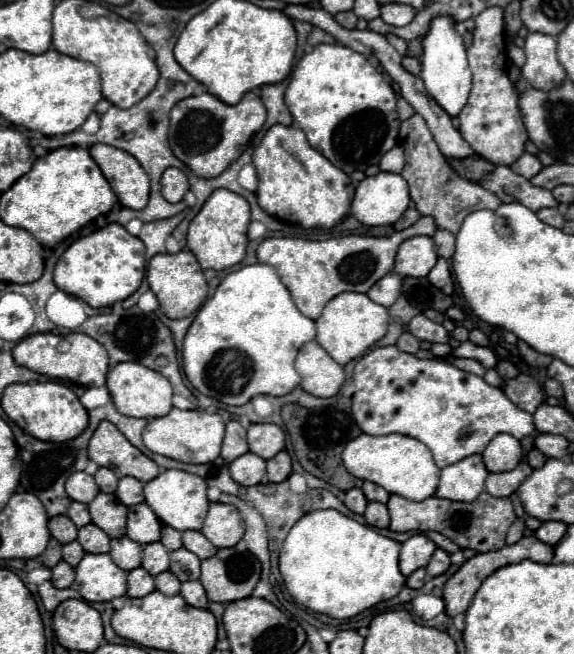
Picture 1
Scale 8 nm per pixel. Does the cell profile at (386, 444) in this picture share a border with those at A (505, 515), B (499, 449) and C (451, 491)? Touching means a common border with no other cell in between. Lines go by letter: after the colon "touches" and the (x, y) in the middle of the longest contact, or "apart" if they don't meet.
A: touches (411, 499)
B: apart
C: touches (438, 482)

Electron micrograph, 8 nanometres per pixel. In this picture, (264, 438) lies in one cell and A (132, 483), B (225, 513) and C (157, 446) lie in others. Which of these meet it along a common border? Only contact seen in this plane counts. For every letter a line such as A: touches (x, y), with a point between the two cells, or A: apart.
A: apart
B: apart
C: apart

